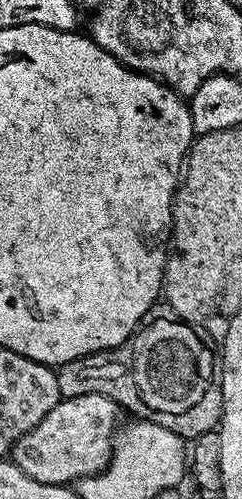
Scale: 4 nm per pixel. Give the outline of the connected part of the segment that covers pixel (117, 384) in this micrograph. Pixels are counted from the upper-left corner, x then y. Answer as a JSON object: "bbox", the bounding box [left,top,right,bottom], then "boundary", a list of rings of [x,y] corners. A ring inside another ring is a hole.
{"bbox":[55,351,224,441],"boundary":[[[127,351],[91,352],[88,356],[74,358],[70,362],[59,365],[55,369],[58,378],[58,390],[63,399],[78,398],[82,394],[102,394],[110,398],[121,409],[124,408],[137,420],[148,420],[154,426],[162,426],[174,434],[178,434],[185,441],[197,440],[202,434],[215,432],[219,429],[220,419],[224,413],[224,399],[219,386],[213,386],[202,394],[202,398],[190,410],[182,410],[182,414],[162,414],[155,412],[142,402],[142,394],[138,394],[138,386],[134,382],[134,374]]]}

